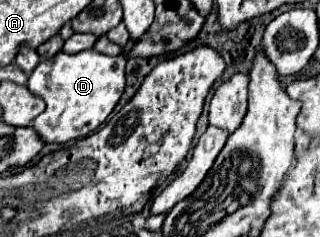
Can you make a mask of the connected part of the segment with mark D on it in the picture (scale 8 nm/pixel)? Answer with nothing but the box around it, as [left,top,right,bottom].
[28,50,126,144]

